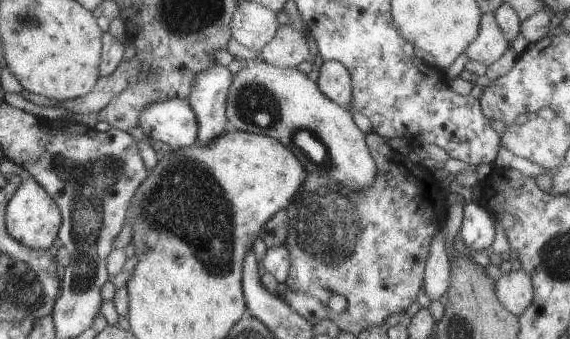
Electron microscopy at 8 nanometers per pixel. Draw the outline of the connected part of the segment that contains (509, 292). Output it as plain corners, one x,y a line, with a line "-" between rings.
522,268
502,273
495,286
501,304
515,316
521,316
533,302
533,280

